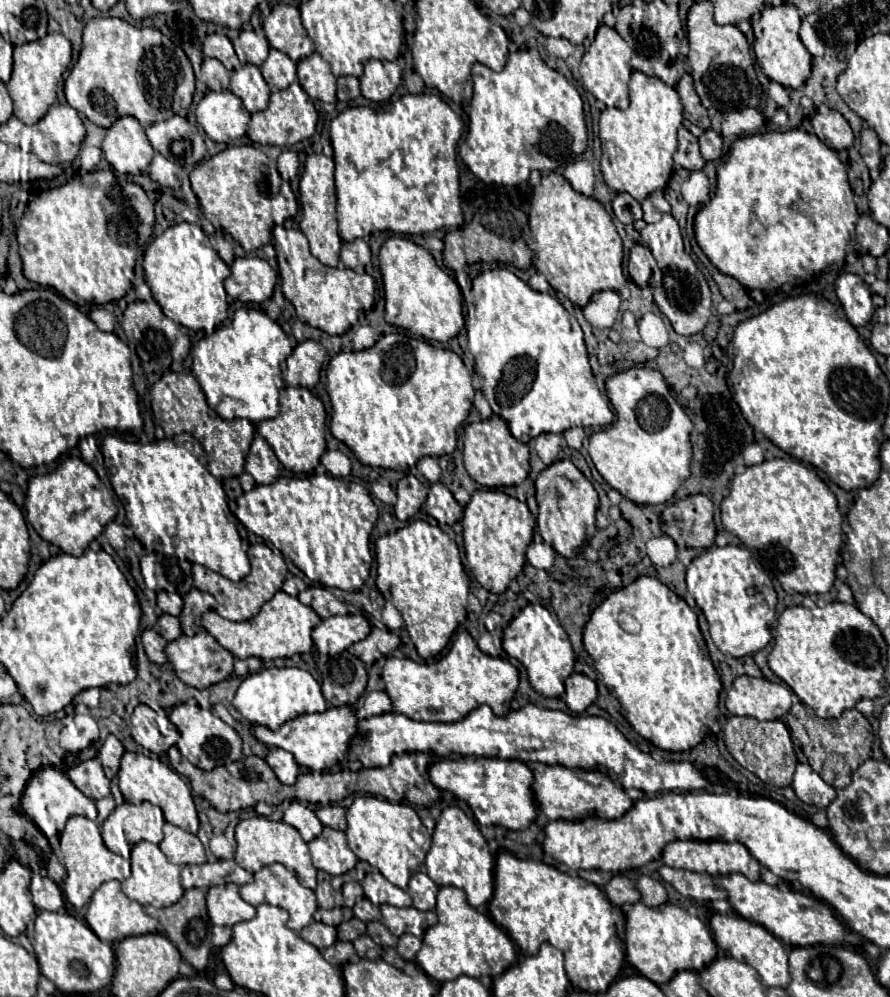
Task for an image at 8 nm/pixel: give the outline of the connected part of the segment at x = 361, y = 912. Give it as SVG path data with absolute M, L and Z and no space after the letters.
M364 898L364 900L356 902L352 910L354 910L354 916L356 916L358 920L362 920L362 922L380 920L380 910L378 910L378 908L368 900L368 898Z

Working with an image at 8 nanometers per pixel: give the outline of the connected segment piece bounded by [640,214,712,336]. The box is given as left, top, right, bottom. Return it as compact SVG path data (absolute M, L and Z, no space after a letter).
M664 214L660 222L648 224L640 232L642 240L648 244L652 250L662 274L664 274L664 284L662 288L654 288L654 302L660 308L660 312L670 320L672 328L682 334L682 336L692 336L704 330L710 318L710 308L712 308L712 294L708 288L708 282L702 274L702 270L696 266L696 262L690 258L690 254L684 250L682 234L678 222L672 218L672 214Z

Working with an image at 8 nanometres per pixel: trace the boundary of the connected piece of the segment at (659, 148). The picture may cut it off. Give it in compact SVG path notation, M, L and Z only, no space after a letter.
M634 70L632 80L630 80L630 106L626 110L608 108L600 114L600 124L598 124L600 126L600 142L602 142L600 168L602 168L604 182L616 192L628 192L638 202L642 202L648 194L652 194L656 190L664 190L670 180L672 166L674 166L672 156L678 148L676 130L680 128L680 124L682 124L682 104L680 104L676 90L666 86L660 78L644 76L642 72Z

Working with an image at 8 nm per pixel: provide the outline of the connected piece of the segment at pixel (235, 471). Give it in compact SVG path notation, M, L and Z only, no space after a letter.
M176 372L164 374L152 386L150 396L154 420L164 428L166 438L172 438L180 432L188 432L196 440L200 440L202 448L210 458L208 471L220 480L234 478L244 472L244 454L254 438L254 426L250 420L222 420L214 410L210 410L202 388L192 374L176 374Z

